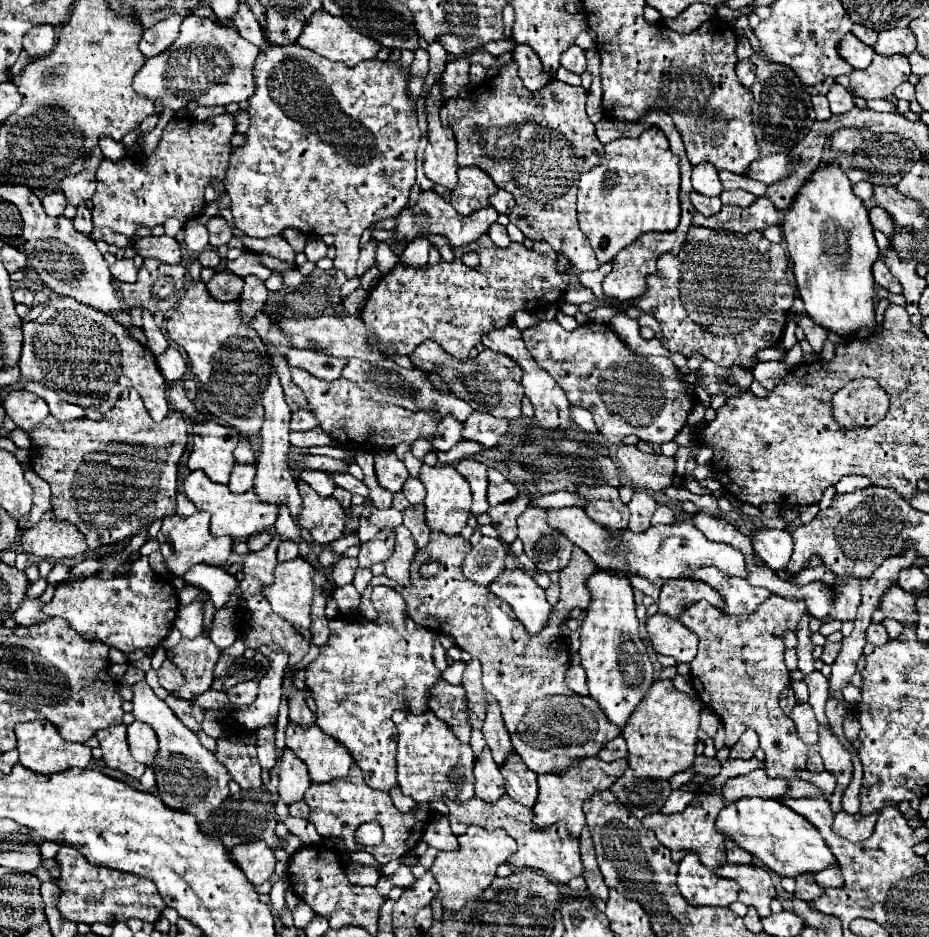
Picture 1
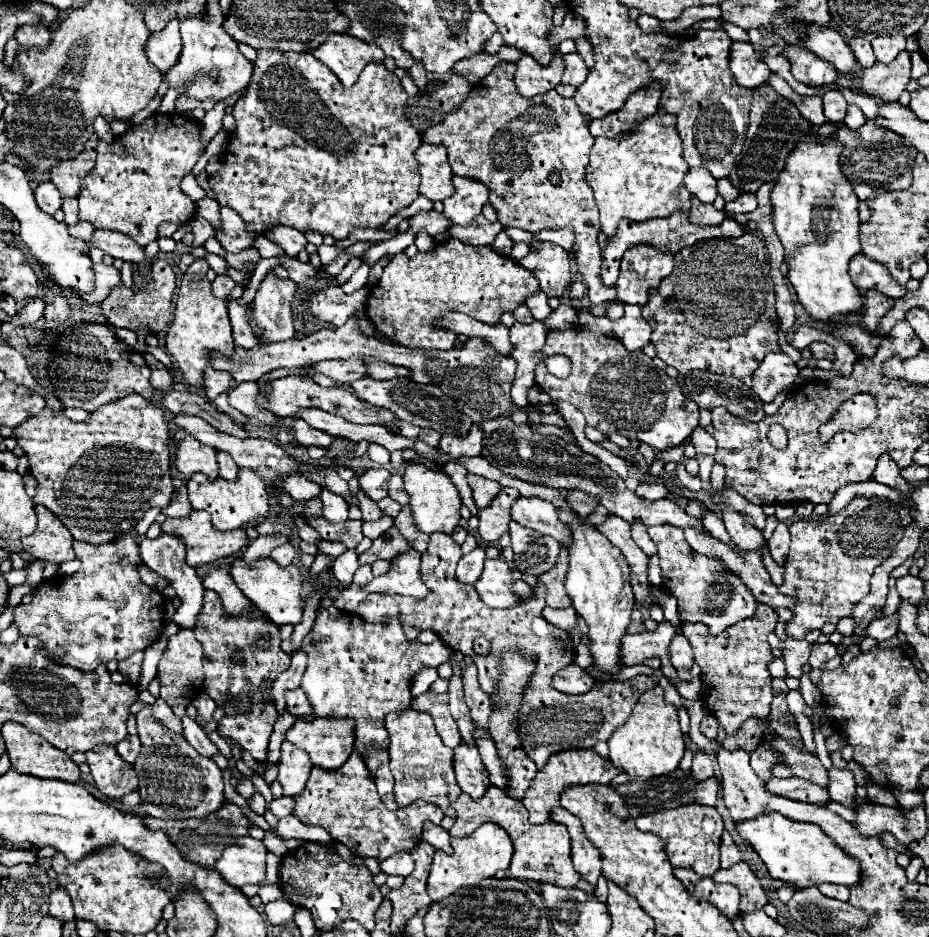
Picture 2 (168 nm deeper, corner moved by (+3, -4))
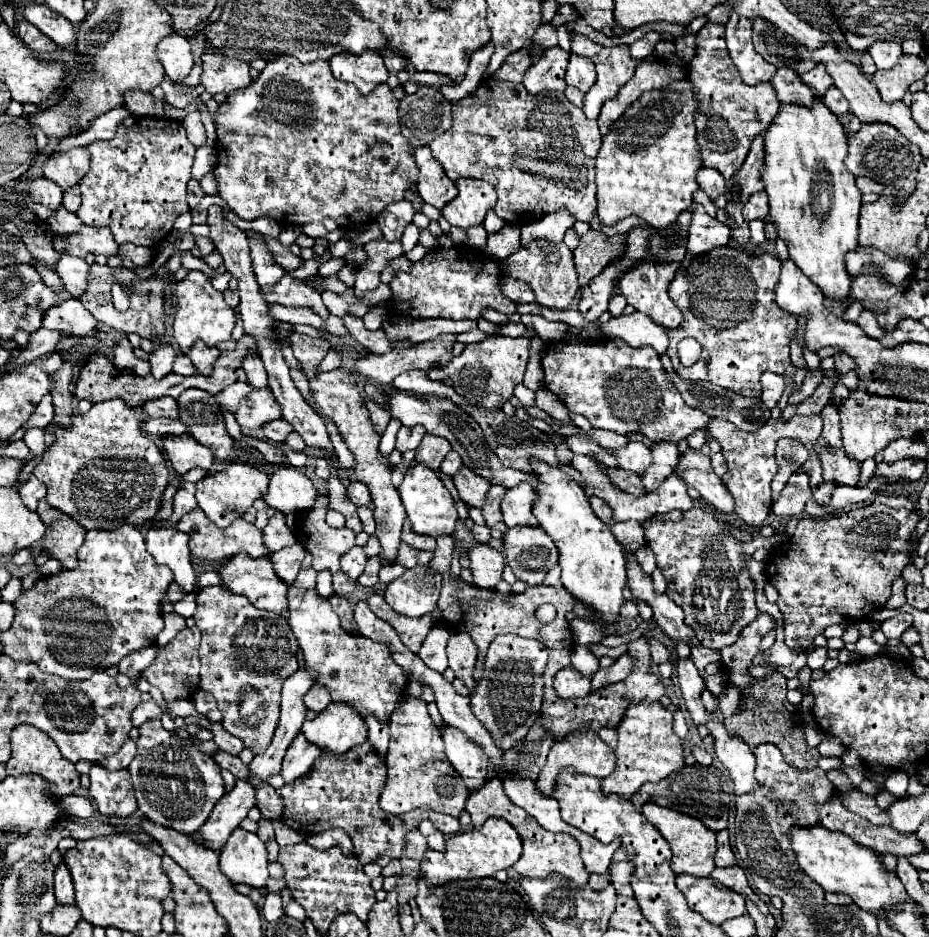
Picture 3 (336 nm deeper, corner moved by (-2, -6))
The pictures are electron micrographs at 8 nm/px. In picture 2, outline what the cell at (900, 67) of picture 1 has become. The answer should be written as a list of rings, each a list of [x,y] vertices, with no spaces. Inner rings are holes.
[[[900,53],[892,63],[876,61],[862,71],[860,91],[870,97],[880,97],[884,103],[898,101],[906,85],[910,83],[910,55]]]

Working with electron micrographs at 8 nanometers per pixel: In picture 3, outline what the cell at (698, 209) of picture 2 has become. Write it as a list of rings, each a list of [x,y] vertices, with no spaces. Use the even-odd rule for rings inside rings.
[[[701,205],[693,211],[693,221],[689,227],[689,241],[687,241],[687,253],[685,259],[681,261],[681,269],[685,271],[689,263],[703,255],[709,253],[713,247],[721,247],[729,243],[729,227],[715,217],[709,217]]]

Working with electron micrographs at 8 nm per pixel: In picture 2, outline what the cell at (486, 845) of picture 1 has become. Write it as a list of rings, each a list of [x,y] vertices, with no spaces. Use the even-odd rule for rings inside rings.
[[[484,823],[472,835],[466,835],[462,839],[452,839],[452,849],[454,849],[452,855],[440,851],[436,851],[434,855],[430,877],[428,877],[428,895],[432,897],[432,901],[442,901],[454,895],[462,887],[478,885],[482,879],[494,877],[496,871],[508,869],[514,853],[508,833],[496,823]]]

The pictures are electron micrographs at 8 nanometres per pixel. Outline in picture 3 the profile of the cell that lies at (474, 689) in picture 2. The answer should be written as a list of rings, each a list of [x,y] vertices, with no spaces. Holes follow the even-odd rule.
[[[453,631],[447,643],[447,655],[449,655],[449,667],[455,671],[455,677],[461,679],[469,689],[473,689],[475,681],[471,673],[477,661],[477,647],[471,635],[465,631]]]

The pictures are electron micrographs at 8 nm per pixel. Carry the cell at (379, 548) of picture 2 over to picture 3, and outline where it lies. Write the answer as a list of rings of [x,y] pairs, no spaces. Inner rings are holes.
[[[401,543],[399,555],[397,555],[397,563],[405,565],[407,569],[411,569],[415,565],[427,565],[431,561],[431,557],[433,557],[431,551],[417,551],[417,549],[409,547],[407,543]]]

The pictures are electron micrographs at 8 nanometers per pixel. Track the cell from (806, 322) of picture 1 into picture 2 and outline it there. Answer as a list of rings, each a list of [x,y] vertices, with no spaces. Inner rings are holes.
[[[812,343],[810,351],[812,351],[812,357],[808,361],[810,367],[816,367],[820,359],[834,359],[834,349],[828,343]]]

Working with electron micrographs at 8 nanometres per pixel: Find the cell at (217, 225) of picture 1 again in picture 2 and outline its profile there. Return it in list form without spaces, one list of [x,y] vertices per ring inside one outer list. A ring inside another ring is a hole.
[[[220,207],[220,221],[222,221],[222,229],[218,229],[214,237],[220,241],[220,245],[226,251],[240,253],[242,249],[252,247],[252,241],[256,237],[252,237],[252,233],[244,229],[244,221],[236,211],[228,207]]]

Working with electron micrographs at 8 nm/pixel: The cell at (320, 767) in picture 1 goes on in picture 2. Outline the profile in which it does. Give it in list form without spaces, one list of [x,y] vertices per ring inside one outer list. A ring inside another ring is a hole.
[[[316,717],[314,721],[298,719],[286,731],[286,739],[298,749],[306,751],[312,759],[312,765],[318,765],[326,771],[340,769],[354,751],[352,721],[336,721],[330,717]]]

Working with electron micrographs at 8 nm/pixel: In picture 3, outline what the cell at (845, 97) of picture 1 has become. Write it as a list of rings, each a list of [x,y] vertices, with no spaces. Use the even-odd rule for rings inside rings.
[[[837,87],[827,89],[827,93],[823,95],[823,103],[825,103],[835,115],[845,115],[845,113],[849,113],[849,103],[847,103],[847,99],[841,95],[841,91],[837,91]]]

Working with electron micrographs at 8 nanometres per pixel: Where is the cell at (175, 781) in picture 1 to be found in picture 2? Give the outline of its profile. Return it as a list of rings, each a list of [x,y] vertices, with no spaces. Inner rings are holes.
[[[144,705],[136,715],[138,737],[142,741],[140,757],[134,763],[138,773],[140,797],[146,815],[158,819],[190,819],[206,817],[224,805],[224,779],[220,767],[202,757],[180,733],[170,731],[166,725],[152,717],[152,705]]]

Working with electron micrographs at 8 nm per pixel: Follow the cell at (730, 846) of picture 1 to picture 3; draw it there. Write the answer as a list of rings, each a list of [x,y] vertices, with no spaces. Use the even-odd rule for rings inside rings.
[[[723,829],[723,831],[717,831],[717,853],[715,853],[715,865],[717,867],[729,867],[729,865],[735,865],[737,859],[731,851],[731,845],[729,845],[729,833]]]

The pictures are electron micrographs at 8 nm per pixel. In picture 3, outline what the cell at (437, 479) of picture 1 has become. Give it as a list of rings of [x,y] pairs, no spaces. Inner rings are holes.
[[[415,465],[411,469],[405,471],[405,479],[403,483],[397,487],[401,501],[407,509],[407,519],[411,521],[411,529],[413,533],[419,535],[431,535],[431,537],[441,537],[441,535],[451,535],[457,523],[457,511],[453,505],[453,497],[449,495],[449,491],[443,487],[439,475],[435,471],[431,471],[429,467],[423,465]]]

